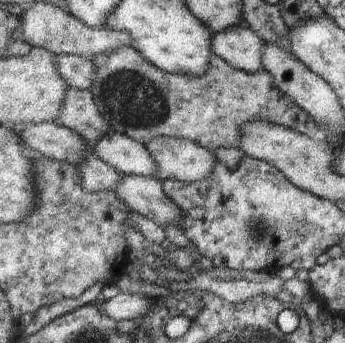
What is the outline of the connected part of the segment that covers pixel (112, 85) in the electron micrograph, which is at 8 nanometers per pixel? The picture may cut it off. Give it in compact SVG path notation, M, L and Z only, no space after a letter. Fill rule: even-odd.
M124 46L90 57L97 69L95 80L89 89L95 97L101 116L112 130L126 134L143 144L155 137L184 138L211 151L216 147L237 147L239 131L244 122L264 120L283 128L301 133L314 141L321 138L320 126L303 109L300 109L276 86L266 70L240 71L227 64L220 56L209 55L205 73L198 77L176 75L150 63L136 48Z

